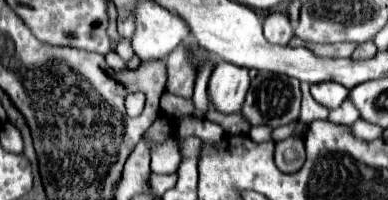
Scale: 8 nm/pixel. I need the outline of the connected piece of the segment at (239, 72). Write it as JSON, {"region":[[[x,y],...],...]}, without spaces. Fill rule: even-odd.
{"region":[[[219,60],[209,80],[209,98],[217,112],[239,114],[249,88],[249,70]]]}

